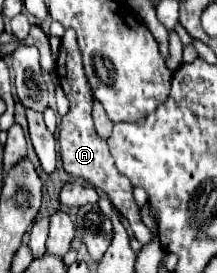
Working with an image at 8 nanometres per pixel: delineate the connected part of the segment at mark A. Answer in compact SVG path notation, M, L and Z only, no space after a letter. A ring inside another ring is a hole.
M70 28L65 30L62 43L60 43L60 53L58 53L58 59L56 59L56 75L58 75L58 81L60 81L64 93L70 101L70 109L62 117L62 125L60 125L60 153L62 153L64 169L70 175L80 177L86 183L90 183L94 189L102 189L110 197L112 205L128 219L134 237L142 245L152 243L154 233L140 219L140 209L134 203L130 181L116 169L114 159L110 159L110 151L108 151L106 141L98 139L98 135L96 135L96 129L94 129L94 123L92 123L94 97L92 97L90 85L86 83L86 75L84 75L84 69L82 69L82 57L80 57L80 51L78 51L77 37L74 35L74 31L70 31Z

